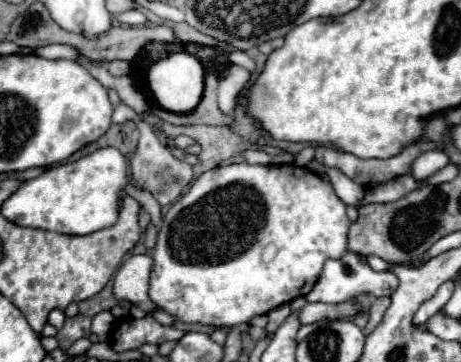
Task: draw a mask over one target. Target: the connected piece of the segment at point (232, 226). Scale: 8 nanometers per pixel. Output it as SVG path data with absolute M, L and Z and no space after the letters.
M234 163L226 167L216 167L202 173L198 179L190 183L190 189L170 207L166 217L160 223L158 241L154 247L154 265L150 277L150 299L168 315L184 321L184 323L200 323L200 325L214 325L214 327L236 327L250 323L252 317L266 315L272 309L290 303L296 297L304 297L310 293L314 283L318 281L326 259L340 259L346 253L346 235L348 235L350 219L346 215L346 205L334 193L332 185L322 181L310 169L298 165L248 165L248 163Z

